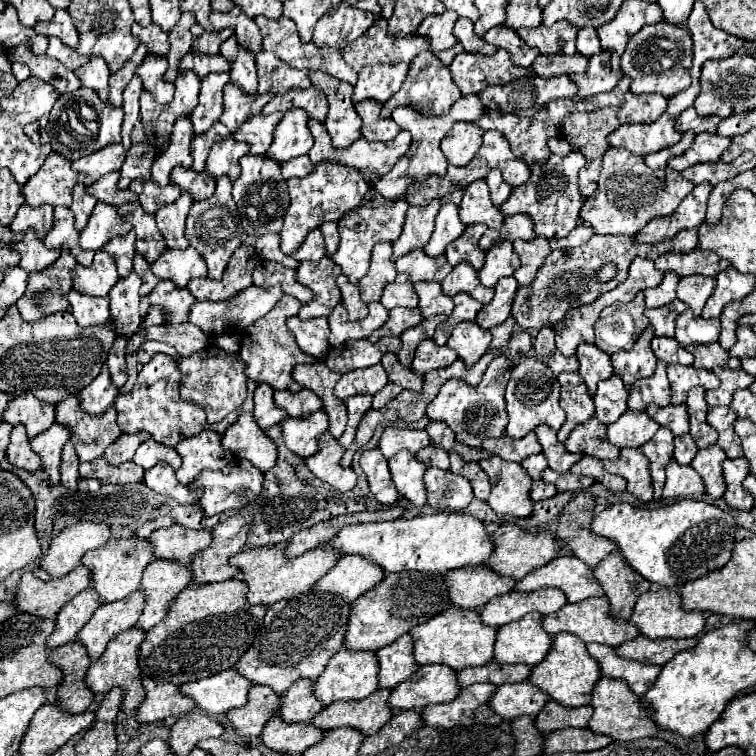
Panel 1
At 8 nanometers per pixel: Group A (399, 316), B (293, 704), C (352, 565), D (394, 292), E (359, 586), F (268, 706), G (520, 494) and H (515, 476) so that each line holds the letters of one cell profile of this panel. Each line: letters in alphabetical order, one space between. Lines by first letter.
A
B
C E
D
F
G H

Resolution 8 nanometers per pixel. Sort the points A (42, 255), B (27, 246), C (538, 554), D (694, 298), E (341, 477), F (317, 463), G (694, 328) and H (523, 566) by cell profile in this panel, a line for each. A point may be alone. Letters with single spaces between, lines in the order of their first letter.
A B
C H
D
E F
G

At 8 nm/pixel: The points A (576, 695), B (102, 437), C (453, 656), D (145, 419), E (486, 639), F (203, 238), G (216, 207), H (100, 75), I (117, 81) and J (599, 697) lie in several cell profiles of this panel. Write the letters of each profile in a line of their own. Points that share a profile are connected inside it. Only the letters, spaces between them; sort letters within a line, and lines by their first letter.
A
B
C E
D
F G
H
I
J

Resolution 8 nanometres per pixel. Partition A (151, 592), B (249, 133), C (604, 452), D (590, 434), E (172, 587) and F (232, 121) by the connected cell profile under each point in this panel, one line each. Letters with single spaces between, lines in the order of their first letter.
A E
B
C D
F

